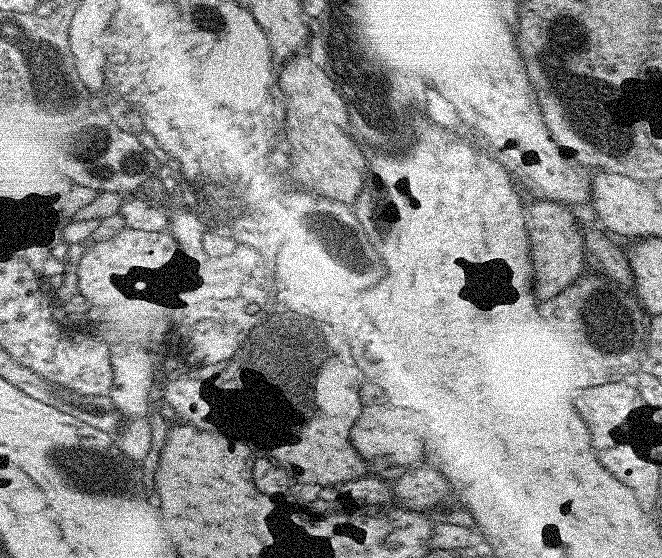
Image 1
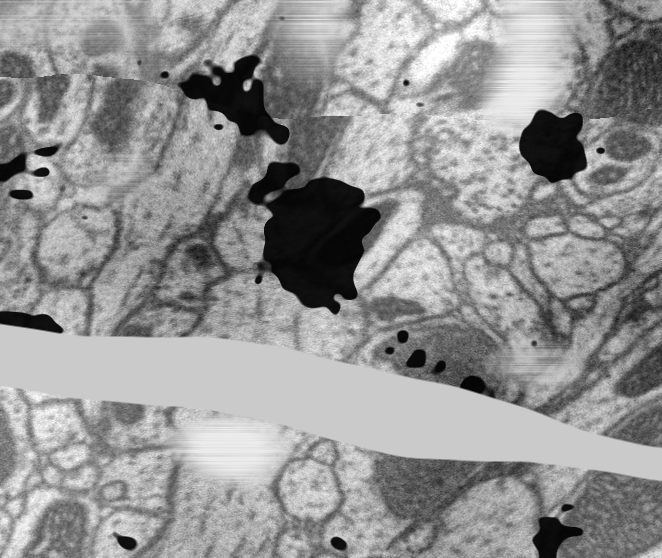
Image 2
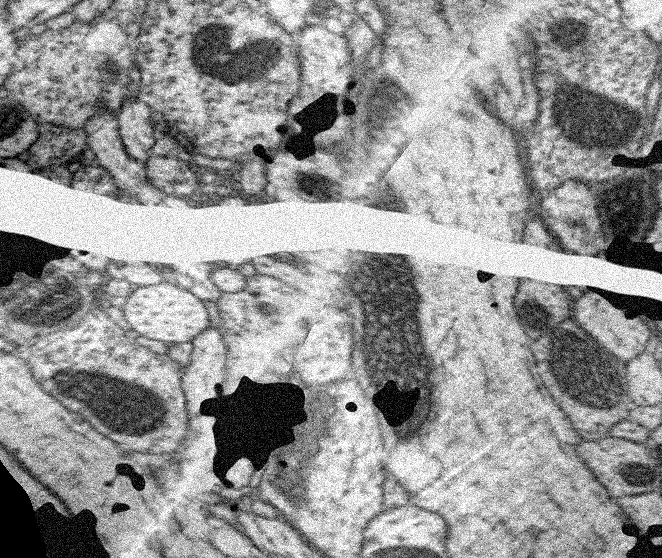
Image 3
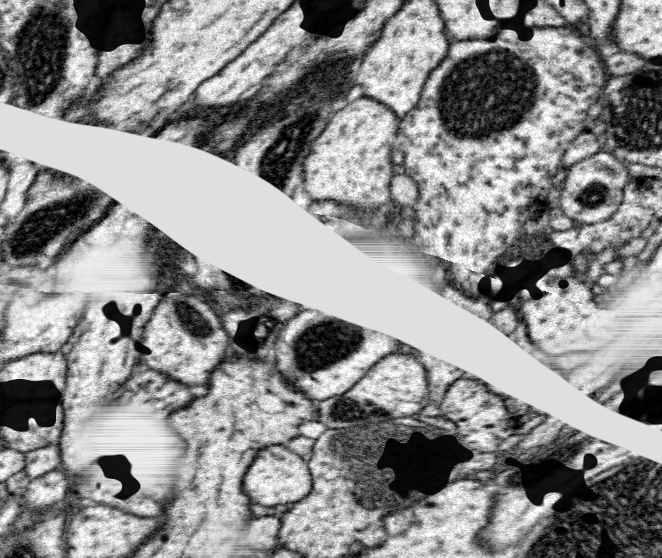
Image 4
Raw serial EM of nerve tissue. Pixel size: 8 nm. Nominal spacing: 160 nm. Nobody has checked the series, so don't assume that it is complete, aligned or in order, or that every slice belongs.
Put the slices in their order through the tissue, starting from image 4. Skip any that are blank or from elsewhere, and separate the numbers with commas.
4, 2, 1, 3

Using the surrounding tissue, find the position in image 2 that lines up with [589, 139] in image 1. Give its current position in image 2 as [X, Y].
[134, 153]

